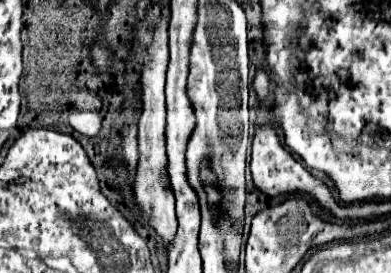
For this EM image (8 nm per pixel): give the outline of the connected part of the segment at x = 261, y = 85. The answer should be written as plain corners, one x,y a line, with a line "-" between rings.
257,71
255,81
253,81
253,87
255,87
259,99
267,99
269,97
269,77
267,77
265,71

